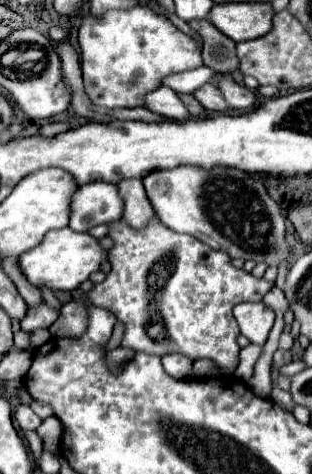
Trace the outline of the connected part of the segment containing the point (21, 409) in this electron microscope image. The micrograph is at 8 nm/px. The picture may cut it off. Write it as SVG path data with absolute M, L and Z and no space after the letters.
M18 405L16 407L16 421L18 421L18 425L22 427L22 429L38 429L38 425L42 423L36 415L34 415L34 411L28 407L28 405Z

